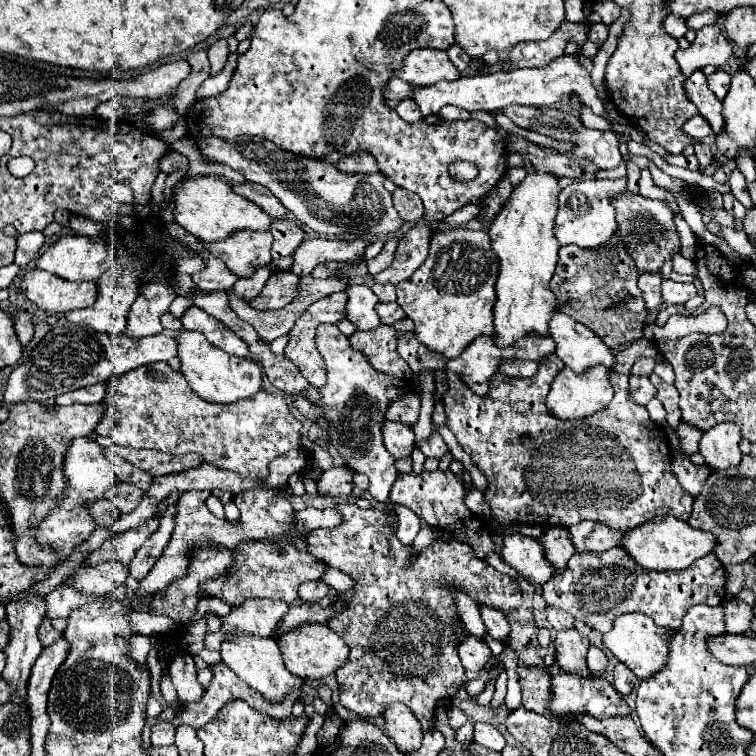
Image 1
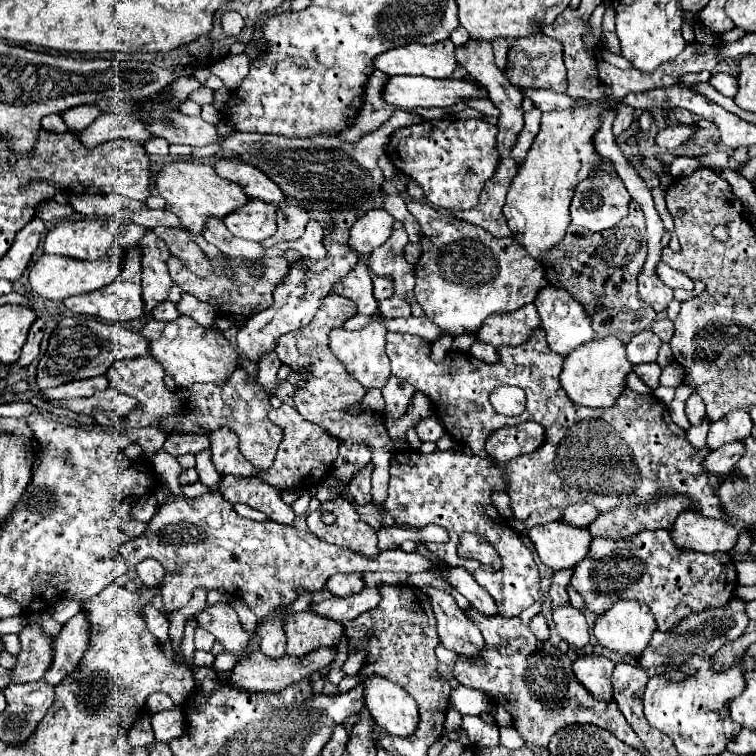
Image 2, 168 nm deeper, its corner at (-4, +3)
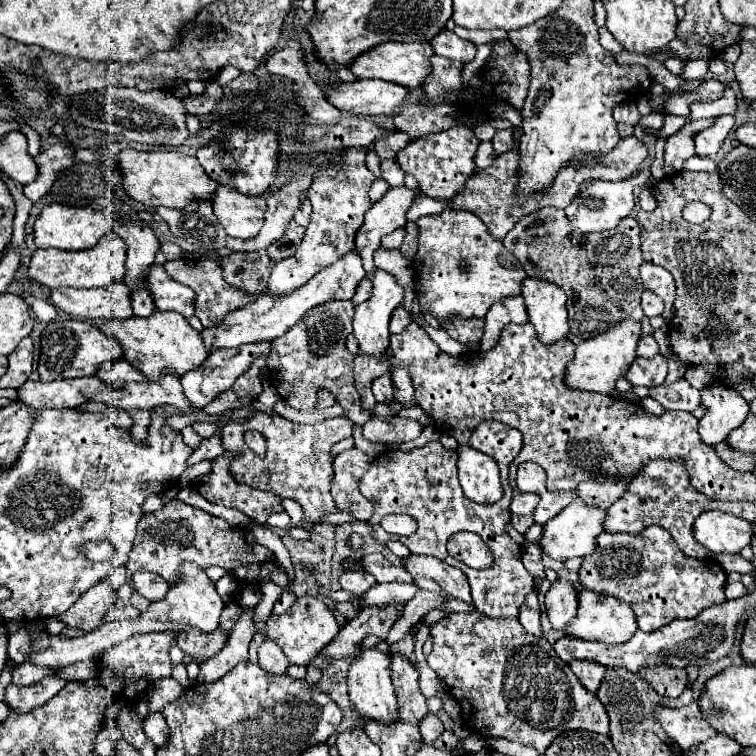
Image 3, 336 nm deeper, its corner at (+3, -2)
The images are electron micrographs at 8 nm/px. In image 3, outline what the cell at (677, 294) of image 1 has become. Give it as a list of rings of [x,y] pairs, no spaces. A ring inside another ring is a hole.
[[[643,263],[641,265],[641,279],[643,279],[643,287],[657,293],[665,307],[673,307],[675,301],[675,283],[673,277],[669,275],[667,269],[653,265],[653,263]]]

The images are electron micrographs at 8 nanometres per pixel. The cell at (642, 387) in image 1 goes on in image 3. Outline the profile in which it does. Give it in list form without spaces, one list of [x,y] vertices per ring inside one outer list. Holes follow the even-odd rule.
[[[655,355],[653,359],[637,357],[625,375],[625,379],[631,385],[643,385],[643,387],[661,385],[665,377],[667,377],[667,359],[663,355]]]

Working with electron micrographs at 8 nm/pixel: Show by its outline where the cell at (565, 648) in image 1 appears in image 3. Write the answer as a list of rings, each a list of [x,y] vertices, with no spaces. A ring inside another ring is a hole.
[[[557,579],[557,583],[553,583],[551,589],[545,593],[545,607],[553,629],[565,629],[569,619],[577,615],[575,587],[565,579]]]

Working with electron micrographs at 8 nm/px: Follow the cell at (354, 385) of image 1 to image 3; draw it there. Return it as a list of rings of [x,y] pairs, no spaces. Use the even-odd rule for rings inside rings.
[[[377,271],[373,277],[373,295],[361,303],[355,305],[355,317],[353,317],[353,335],[359,343],[359,353],[361,355],[379,355],[381,351],[385,351],[389,347],[389,317],[391,311],[401,303],[403,299],[403,287],[397,285],[397,281],[385,273],[385,271]]]

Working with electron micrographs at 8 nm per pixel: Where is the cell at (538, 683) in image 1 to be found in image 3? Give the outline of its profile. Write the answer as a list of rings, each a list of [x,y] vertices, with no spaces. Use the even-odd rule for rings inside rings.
[[[477,609],[467,613],[451,613],[431,627],[433,651],[427,657],[429,667],[443,679],[447,691],[459,701],[462,718],[469,718],[471,729],[483,737],[503,737],[537,749],[539,755],[551,741],[569,729],[585,729],[609,735],[609,715],[597,695],[585,691],[579,679],[569,669],[569,663],[557,659],[553,645],[547,639],[529,635],[517,619],[489,619]]]

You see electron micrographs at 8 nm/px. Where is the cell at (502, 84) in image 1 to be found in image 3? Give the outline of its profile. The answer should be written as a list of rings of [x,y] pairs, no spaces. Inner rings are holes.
[[[359,79],[355,83],[341,83],[335,89],[329,89],[329,103],[339,111],[349,111],[355,115],[391,115],[399,109],[411,91],[397,83],[377,81],[377,79]]]

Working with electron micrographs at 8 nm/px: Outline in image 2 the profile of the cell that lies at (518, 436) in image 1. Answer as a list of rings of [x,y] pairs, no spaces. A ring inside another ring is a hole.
[[[542,328],[532,330],[528,334],[528,340],[520,346],[498,346],[496,364],[486,364],[486,362],[474,358],[470,352],[456,352],[456,350],[450,350],[444,356],[444,360],[440,364],[436,364],[430,360],[430,350],[432,350],[432,346],[420,336],[400,334],[400,332],[388,332],[388,336],[386,336],[386,354],[392,362],[392,374],[410,382],[420,392],[424,392],[432,400],[432,406],[434,406],[436,414],[440,416],[446,432],[454,440],[460,440],[462,444],[470,446],[474,456],[486,458],[484,440],[492,434],[492,430],[496,430],[500,426],[514,426],[518,422],[532,420],[544,428],[546,438],[538,450],[534,450],[532,454],[526,454],[526,456],[512,458],[506,464],[506,476],[510,482],[508,496],[512,500],[512,510],[514,510],[516,520],[526,520],[534,510],[554,508],[554,506],[564,508],[564,506],[568,506],[568,502],[592,502],[600,512],[604,512],[604,510],[612,510],[612,506],[624,506],[624,504],[628,506],[628,504],[646,502],[648,498],[662,494],[662,492],[666,492],[666,494],[684,492],[694,502],[692,510],[702,512],[708,518],[722,518],[722,520],[730,518],[722,510],[720,500],[712,488],[712,482],[722,484],[726,480],[740,478],[740,474],[736,470],[728,470],[724,474],[710,474],[704,468],[704,460],[712,450],[708,446],[704,446],[700,450],[694,448],[686,438],[686,430],[682,430],[680,426],[676,426],[672,422],[666,404],[662,404],[652,394],[638,394],[630,388],[624,388],[624,392],[620,394],[620,398],[624,400],[624,406],[614,404],[604,410],[592,410],[592,408],[576,406],[574,402],[570,402],[570,398],[562,390],[560,378],[558,378],[562,372],[564,356],[560,356],[548,348]],[[502,384],[520,386],[526,392],[526,410],[520,416],[508,418],[508,416],[494,412],[488,398],[490,398],[490,392]]]

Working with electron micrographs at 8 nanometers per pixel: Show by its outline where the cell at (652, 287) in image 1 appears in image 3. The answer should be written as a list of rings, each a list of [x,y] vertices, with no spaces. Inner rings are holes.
[[[643,291],[641,295],[641,305],[643,305],[643,311],[645,311],[645,317],[655,317],[655,315],[661,315],[663,313],[663,303],[657,295],[653,295],[651,291]]]

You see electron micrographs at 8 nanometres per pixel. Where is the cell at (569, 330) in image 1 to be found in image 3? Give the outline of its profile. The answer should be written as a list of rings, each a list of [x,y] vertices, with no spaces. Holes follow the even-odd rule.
[[[527,277],[523,281],[525,307],[529,313],[529,323],[537,331],[537,339],[541,343],[555,343],[567,339],[569,323],[567,323],[567,295],[561,287],[551,285],[547,281],[539,281]]]

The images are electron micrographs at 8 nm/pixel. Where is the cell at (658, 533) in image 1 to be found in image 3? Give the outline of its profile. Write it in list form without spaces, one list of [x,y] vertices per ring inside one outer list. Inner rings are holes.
[[[707,511],[695,519],[693,537],[713,555],[739,553],[751,541],[751,525],[729,513]]]

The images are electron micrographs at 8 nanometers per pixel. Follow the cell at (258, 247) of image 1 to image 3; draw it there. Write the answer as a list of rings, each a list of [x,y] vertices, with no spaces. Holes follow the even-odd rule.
[[[217,187],[213,199],[213,211],[227,235],[237,239],[253,239],[263,227],[263,215],[267,209],[265,197],[241,195],[233,187]]]

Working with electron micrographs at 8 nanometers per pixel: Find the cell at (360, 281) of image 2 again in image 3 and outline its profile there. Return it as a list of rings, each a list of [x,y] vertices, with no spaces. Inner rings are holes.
[[[353,251],[347,253],[345,257],[341,257],[337,263],[325,267],[323,271],[319,271],[307,285],[303,285],[301,289],[297,289],[295,293],[289,293],[285,297],[273,299],[271,293],[263,295],[259,301],[247,303],[245,307],[229,313],[221,325],[211,327],[211,329],[203,329],[203,341],[205,345],[213,351],[217,347],[237,347],[243,343],[255,343],[255,341],[273,341],[275,337],[283,335],[291,325],[295,325],[309,309],[327,303],[327,301],[351,301],[357,289],[357,283],[365,277],[365,269],[361,265],[361,257]]]

